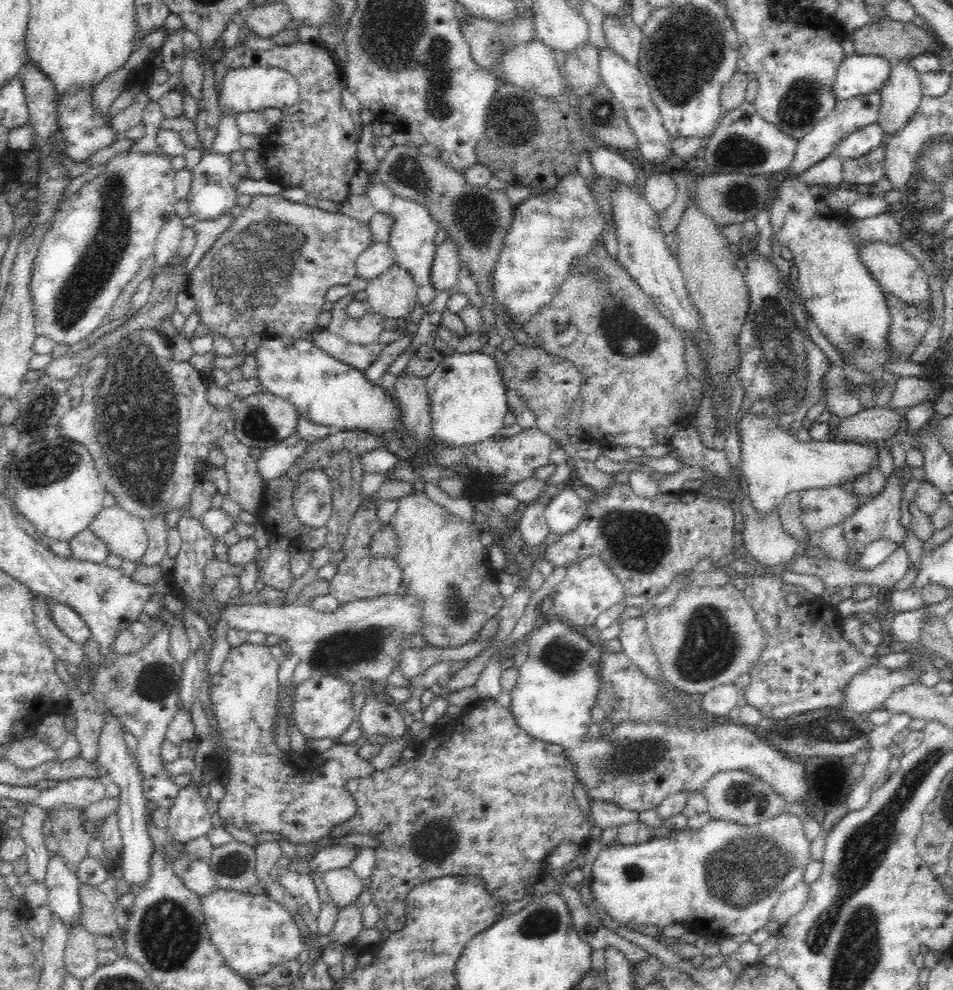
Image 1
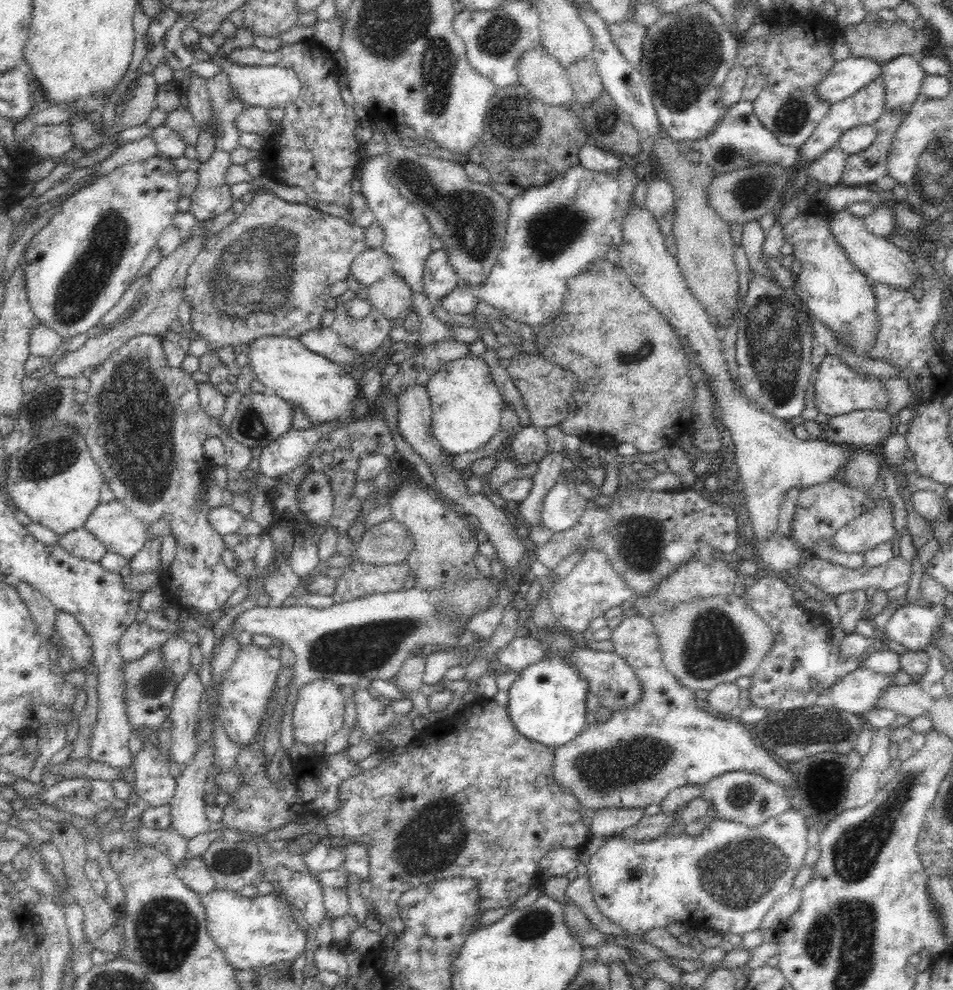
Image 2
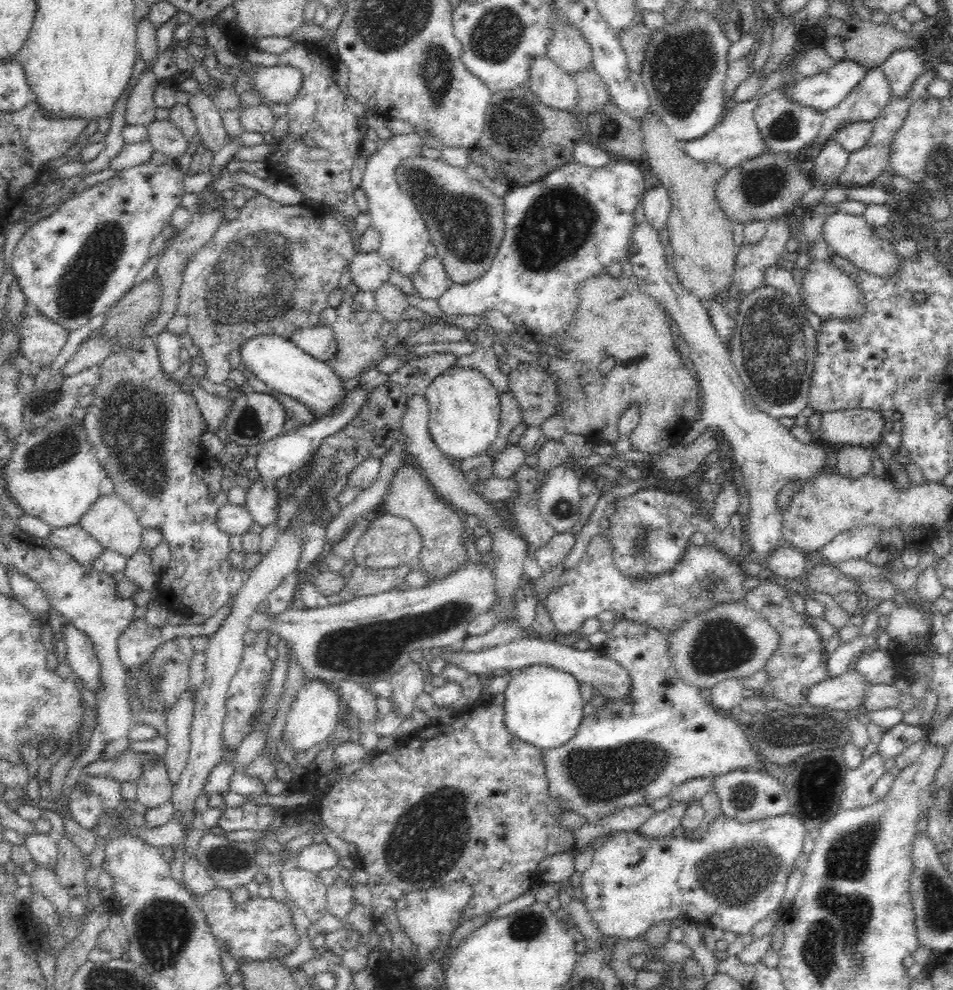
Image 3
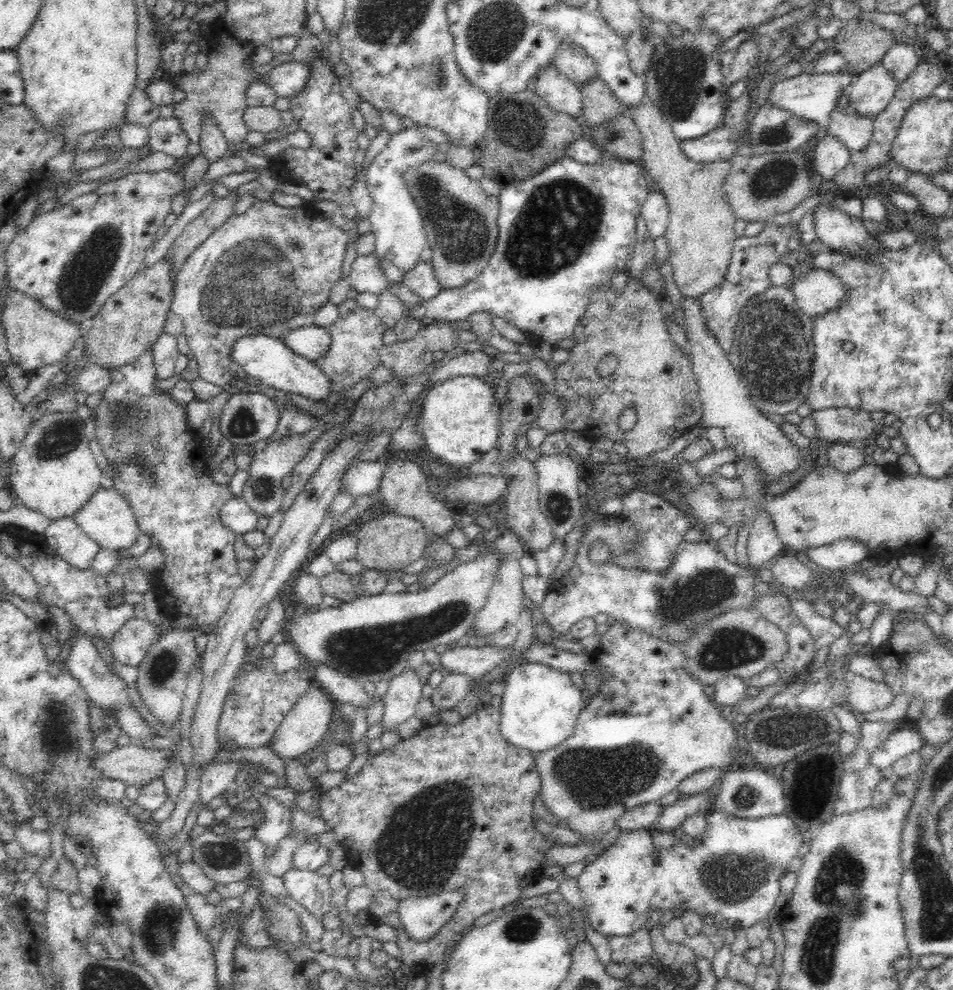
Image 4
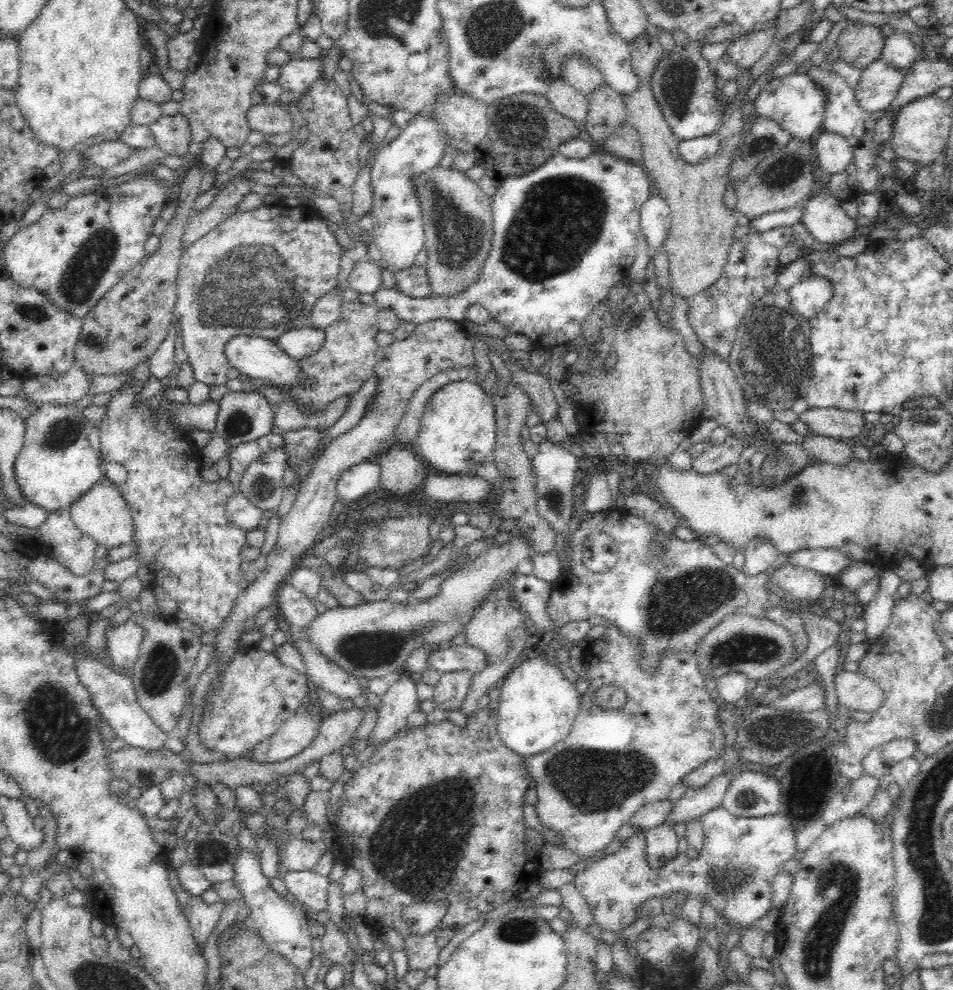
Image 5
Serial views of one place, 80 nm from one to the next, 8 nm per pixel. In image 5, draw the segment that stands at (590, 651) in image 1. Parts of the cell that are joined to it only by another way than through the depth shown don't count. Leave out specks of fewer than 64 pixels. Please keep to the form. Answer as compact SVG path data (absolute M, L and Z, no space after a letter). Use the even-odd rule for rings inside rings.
M544 656L518 661L499 683L500 698L493 706L497 712L497 732L514 753L529 757L547 751L571 732L579 714L581 695L561 670Z

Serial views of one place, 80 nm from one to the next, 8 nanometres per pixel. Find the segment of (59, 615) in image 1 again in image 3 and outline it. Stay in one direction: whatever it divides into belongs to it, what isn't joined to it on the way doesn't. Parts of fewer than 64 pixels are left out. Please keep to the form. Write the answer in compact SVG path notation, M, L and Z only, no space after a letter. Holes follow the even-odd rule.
M67 621L63 628L63 639L68 645L66 662L74 671L82 685L95 695L102 690L102 675L100 675L100 660L96 657L94 644L84 632L78 630Z

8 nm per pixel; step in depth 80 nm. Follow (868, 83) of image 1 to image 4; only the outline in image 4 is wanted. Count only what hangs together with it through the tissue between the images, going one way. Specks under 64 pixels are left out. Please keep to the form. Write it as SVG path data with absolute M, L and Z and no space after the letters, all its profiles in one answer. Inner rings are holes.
M806 72L790 78L778 79L769 91L766 103L796 115L802 123L816 123L823 131L828 121L828 114L836 106L838 96L851 82L852 75L848 75L848 73L810 74Z

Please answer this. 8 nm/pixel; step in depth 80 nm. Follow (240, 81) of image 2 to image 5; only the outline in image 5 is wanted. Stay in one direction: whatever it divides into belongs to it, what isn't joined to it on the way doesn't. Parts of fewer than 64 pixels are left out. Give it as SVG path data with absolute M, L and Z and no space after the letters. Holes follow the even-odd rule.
M291 58L280 67L278 83L283 89L295 92L298 96L305 93L318 79L324 77L324 58Z

